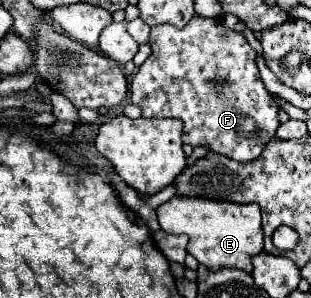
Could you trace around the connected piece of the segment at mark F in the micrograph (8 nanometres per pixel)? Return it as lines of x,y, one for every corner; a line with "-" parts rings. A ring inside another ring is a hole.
194,16
188,26
174,28
160,24
150,32
152,54
138,68
130,82
130,100
142,108
144,118
178,118
184,122
182,142
190,146
204,146
208,152
228,156
236,162
250,162
260,156
264,146
274,138
278,122
278,104
264,88
258,68
256,50
246,42
240,32
224,26
218,18

